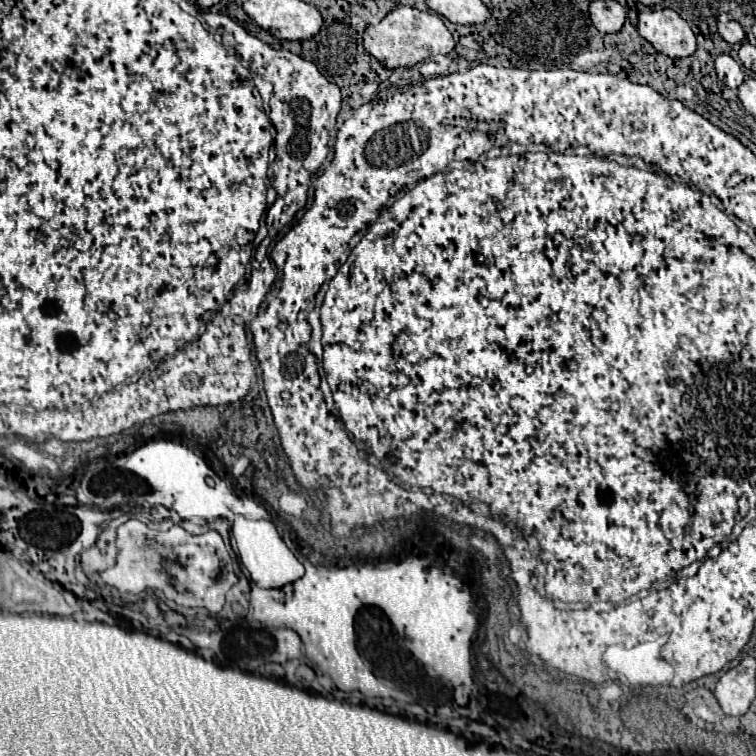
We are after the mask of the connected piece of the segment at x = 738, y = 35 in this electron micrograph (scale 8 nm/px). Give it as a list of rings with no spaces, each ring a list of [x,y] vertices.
[[[727,21],[727,23],[719,23],[719,35],[727,41],[727,43],[741,43],[745,39],[745,31],[737,21]]]

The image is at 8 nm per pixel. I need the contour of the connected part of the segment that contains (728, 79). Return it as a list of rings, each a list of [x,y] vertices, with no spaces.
[[[719,55],[715,61],[715,71],[717,77],[729,87],[729,89],[737,89],[743,81],[745,81],[745,73],[743,67],[729,55]]]

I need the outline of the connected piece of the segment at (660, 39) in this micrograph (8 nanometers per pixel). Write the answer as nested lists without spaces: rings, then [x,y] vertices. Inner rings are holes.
[[[645,9],[639,13],[639,35],[665,57],[689,57],[697,49],[695,33],[683,17],[671,9]]]

